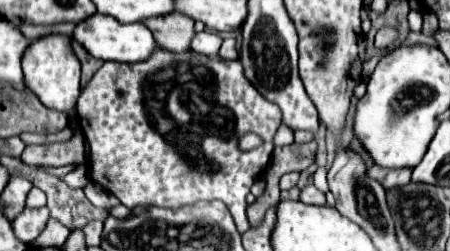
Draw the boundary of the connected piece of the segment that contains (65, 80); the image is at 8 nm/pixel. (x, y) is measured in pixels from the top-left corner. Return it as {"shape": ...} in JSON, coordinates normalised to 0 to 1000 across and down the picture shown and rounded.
{"shape":[[[107,135],[71,159],[62,183],[67,191],[49,223],[49,287],[62,359],[71,359],[98,422],[156,446],[178,382],[178,247],[160,199],[160,151],[142,135]]]}

